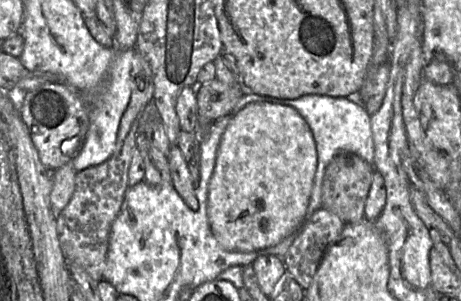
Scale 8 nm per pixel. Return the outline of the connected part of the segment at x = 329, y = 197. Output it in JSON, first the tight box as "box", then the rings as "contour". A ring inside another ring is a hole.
{"box":[322,153,374,223],"contour":[[[352,153],[333,157],[325,169],[322,183],[322,208],[337,215],[344,223],[365,219],[365,203],[373,180],[374,166]]]}

